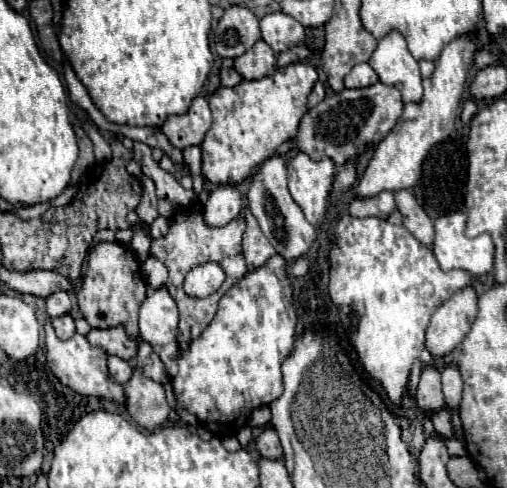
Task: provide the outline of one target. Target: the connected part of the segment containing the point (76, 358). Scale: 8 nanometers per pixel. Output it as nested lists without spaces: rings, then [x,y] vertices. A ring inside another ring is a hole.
[[[51,323],[45,325],[45,347],[47,347],[47,367],[51,373],[69,389],[77,391],[79,395],[93,395],[101,397],[113,403],[125,403],[125,391],[123,385],[117,383],[107,369],[107,353],[105,349],[97,349],[95,345],[89,345],[87,339],[83,341],[61,341],[57,339]]]

